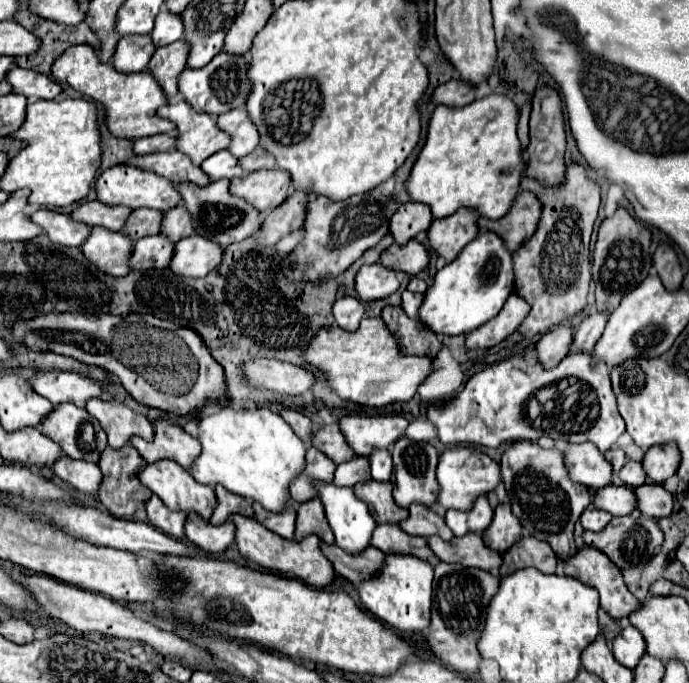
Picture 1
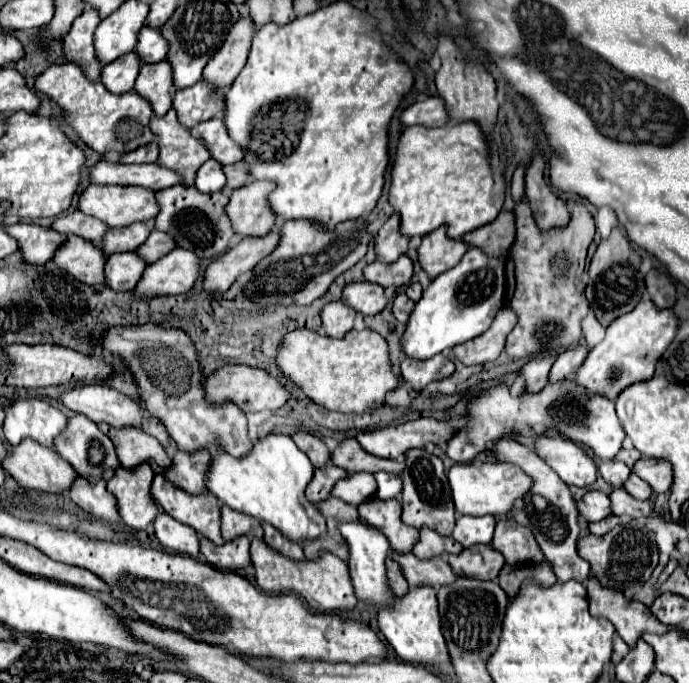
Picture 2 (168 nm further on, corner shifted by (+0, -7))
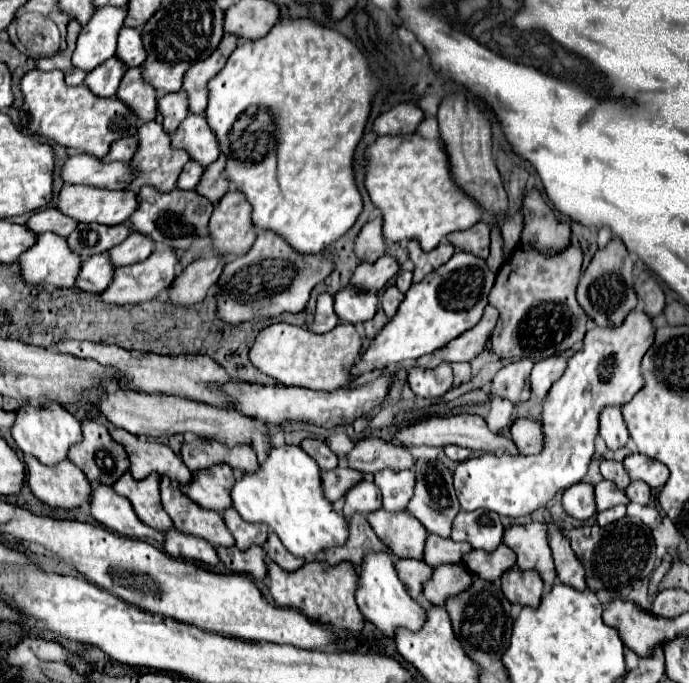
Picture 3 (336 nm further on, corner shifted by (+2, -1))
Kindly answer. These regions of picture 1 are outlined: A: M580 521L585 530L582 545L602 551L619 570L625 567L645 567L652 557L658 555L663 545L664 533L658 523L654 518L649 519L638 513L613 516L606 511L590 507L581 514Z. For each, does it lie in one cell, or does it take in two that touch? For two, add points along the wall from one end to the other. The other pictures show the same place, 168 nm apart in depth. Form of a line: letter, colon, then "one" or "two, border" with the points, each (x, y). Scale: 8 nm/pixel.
A: two, border (614, 516), (606, 527), (601, 530), (585, 530)

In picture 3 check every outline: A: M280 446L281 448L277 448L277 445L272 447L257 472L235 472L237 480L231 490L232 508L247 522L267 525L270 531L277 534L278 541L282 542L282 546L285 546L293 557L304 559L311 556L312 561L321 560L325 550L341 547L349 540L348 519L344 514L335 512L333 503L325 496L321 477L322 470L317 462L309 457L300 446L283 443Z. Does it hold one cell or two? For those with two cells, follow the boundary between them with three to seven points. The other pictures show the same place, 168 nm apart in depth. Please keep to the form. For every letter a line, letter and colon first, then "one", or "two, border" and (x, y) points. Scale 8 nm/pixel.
A: one

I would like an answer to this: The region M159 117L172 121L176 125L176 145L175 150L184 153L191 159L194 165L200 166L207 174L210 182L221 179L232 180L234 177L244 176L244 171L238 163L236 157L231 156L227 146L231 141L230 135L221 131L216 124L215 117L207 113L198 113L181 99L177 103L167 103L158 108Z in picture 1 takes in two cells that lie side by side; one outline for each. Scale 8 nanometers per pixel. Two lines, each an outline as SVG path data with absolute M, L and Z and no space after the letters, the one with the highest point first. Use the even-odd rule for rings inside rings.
M187 100L162 105L158 114L176 125L175 150L187 155L194 165L200 166L213 153L227 149L231 141L230 135L217 127L215 117L194 111Z
M227 149L217 151L211 157L207 157L200 167L209 177L210 182L220 181L221 179L232 180L234 177L245 175L237 158L231 156Z

